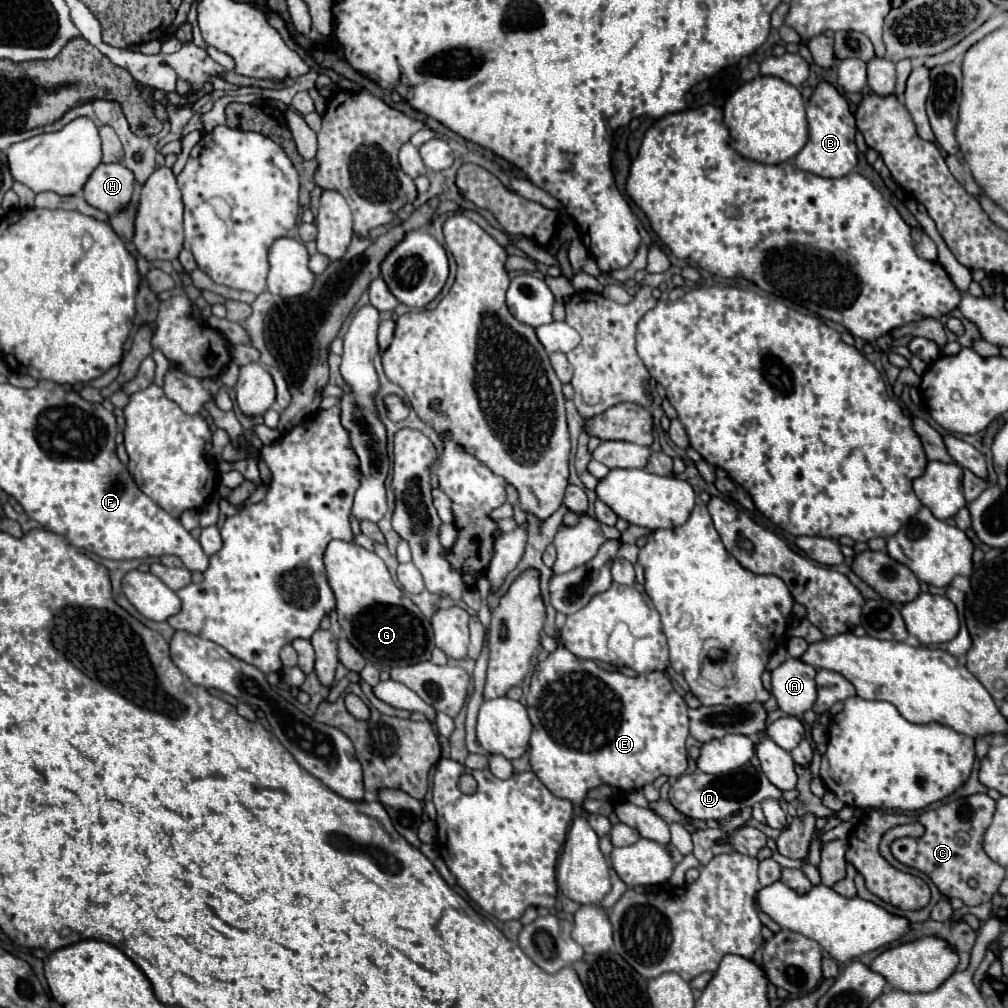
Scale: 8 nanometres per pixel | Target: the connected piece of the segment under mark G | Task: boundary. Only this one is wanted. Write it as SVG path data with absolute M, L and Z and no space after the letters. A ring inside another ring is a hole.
M329 541L325 555L325 573L335 599L339 601L339 625L347 641L379 669L415 665L431 659L433 629L419 607L393 583L383 559L353 541Z

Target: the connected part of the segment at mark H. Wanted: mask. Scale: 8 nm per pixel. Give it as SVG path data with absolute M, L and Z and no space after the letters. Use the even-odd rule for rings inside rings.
M101 163L89 175L83 197L89 205L113 215L125 209L133 199L133 173L119 163Z

